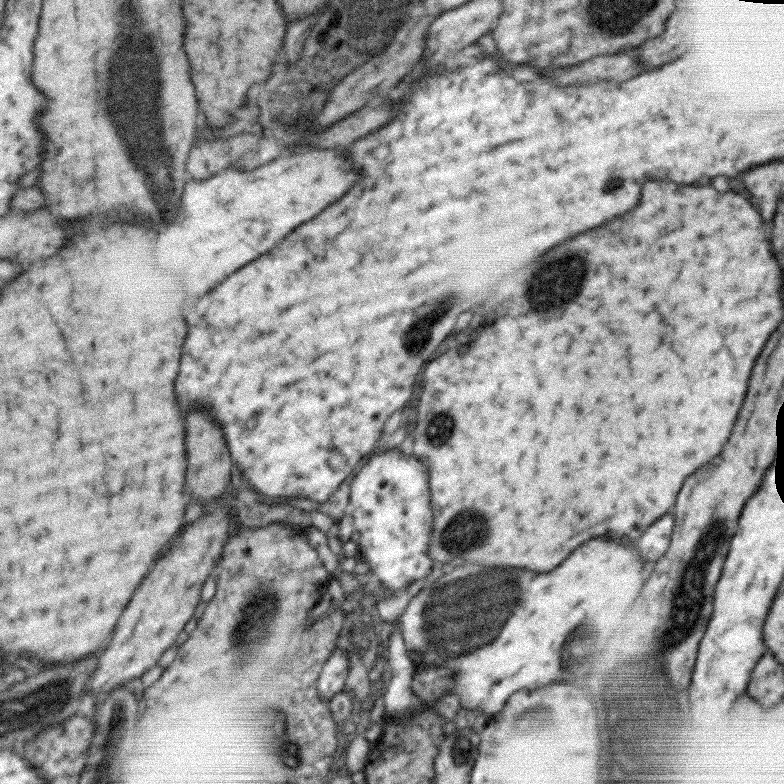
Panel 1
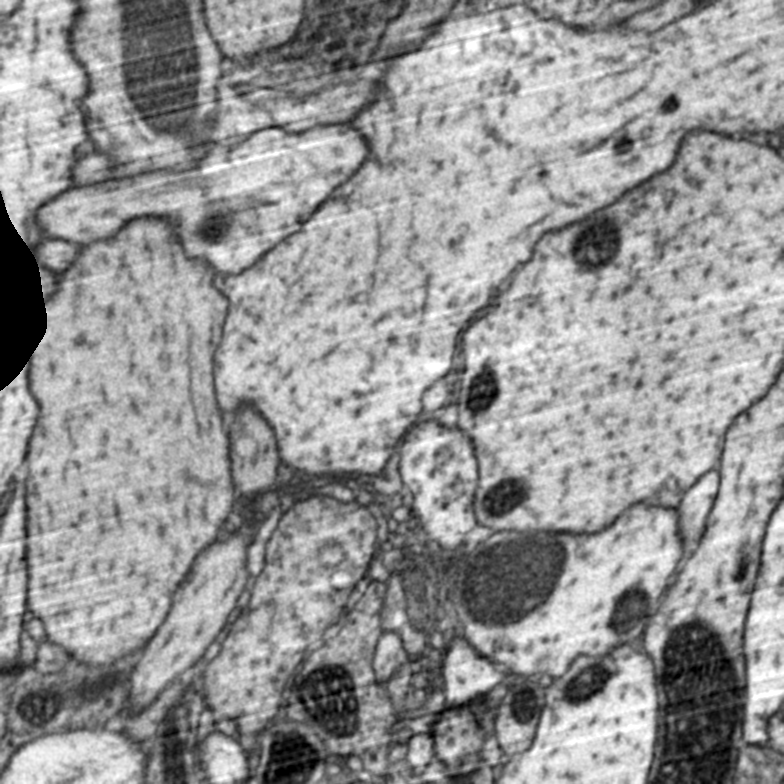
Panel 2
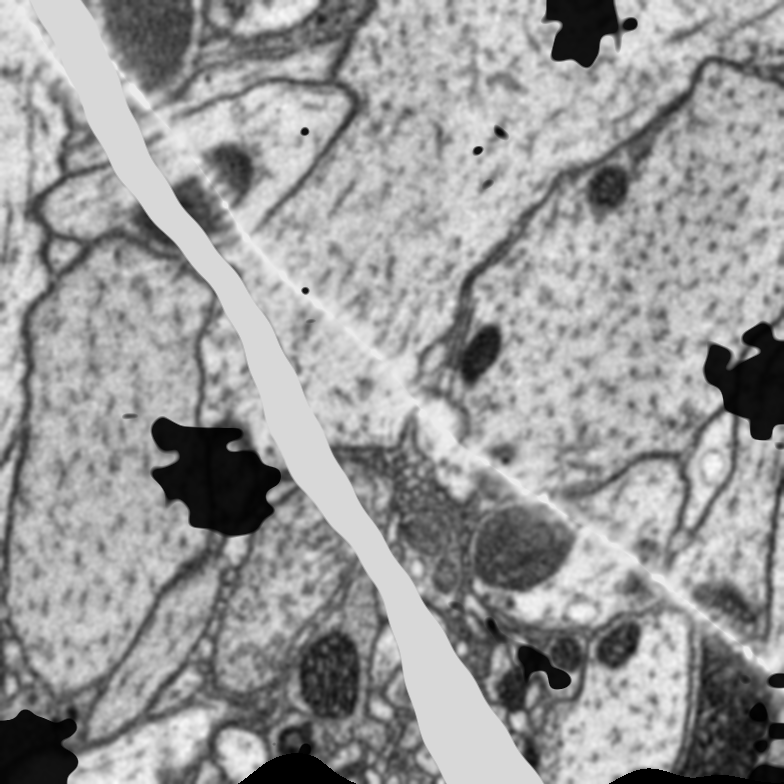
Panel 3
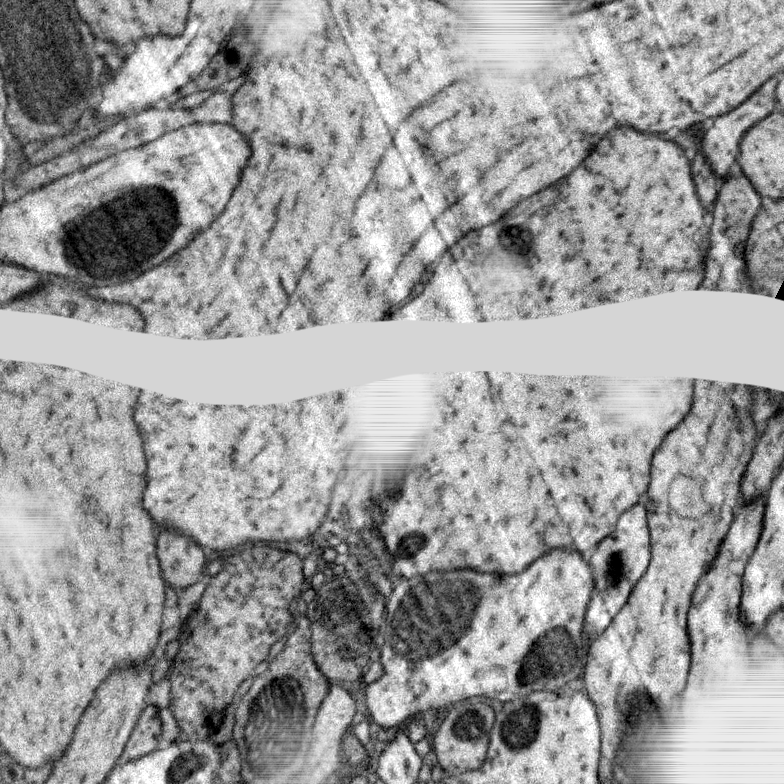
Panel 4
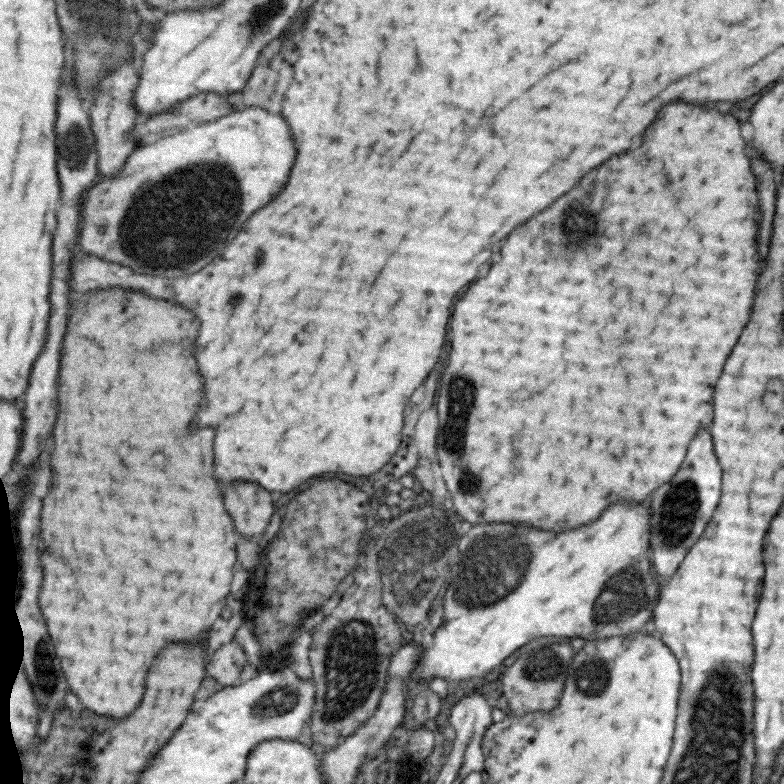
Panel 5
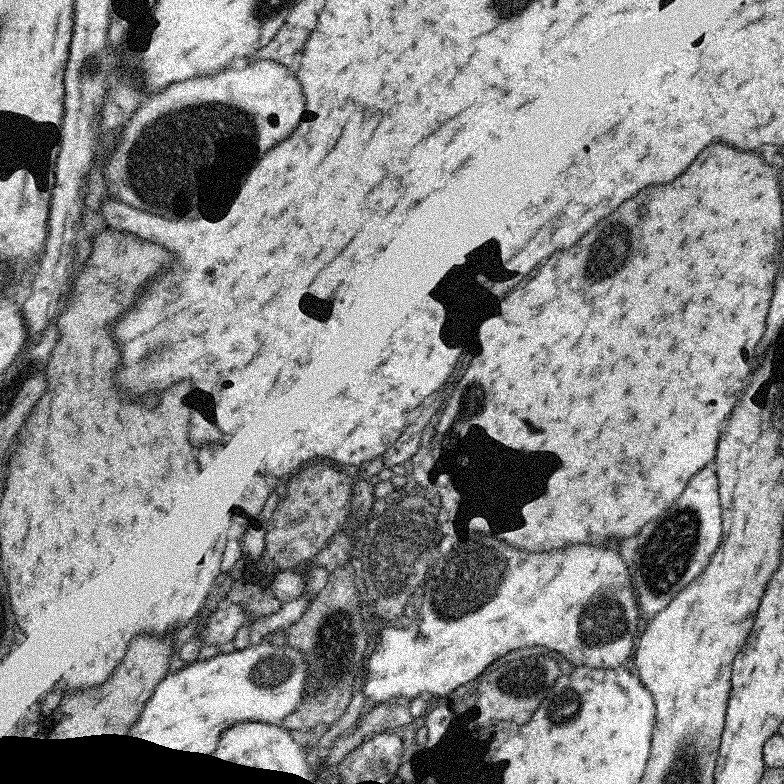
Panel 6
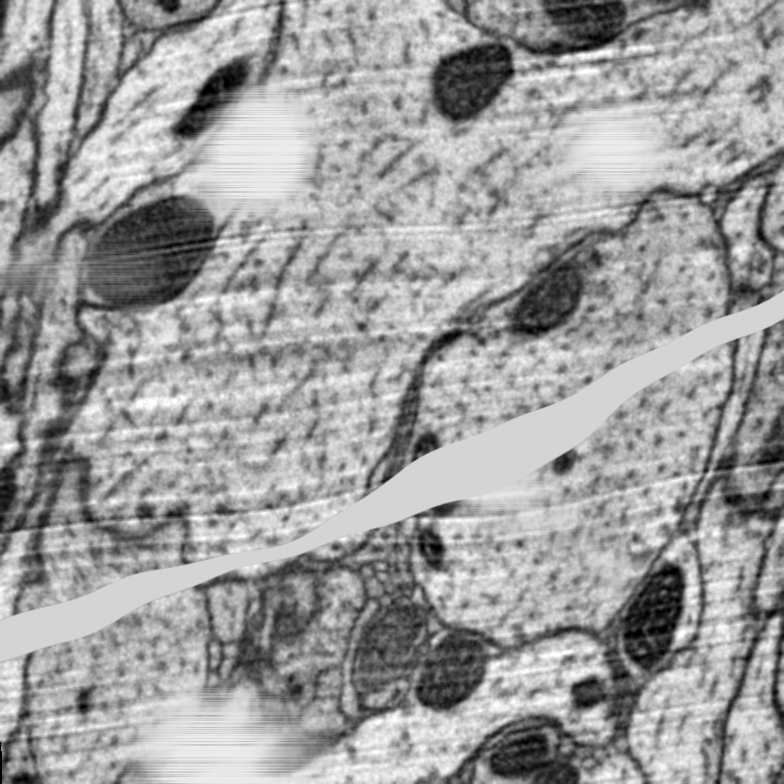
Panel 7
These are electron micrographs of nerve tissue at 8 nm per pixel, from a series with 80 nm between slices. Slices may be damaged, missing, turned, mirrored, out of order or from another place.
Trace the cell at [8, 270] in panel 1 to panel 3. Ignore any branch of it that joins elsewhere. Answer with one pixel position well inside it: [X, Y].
[62, 254]

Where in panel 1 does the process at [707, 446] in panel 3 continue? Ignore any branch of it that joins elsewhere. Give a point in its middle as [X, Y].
[652, 544]

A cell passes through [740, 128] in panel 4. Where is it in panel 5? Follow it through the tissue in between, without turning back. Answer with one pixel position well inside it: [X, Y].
[771, 120]

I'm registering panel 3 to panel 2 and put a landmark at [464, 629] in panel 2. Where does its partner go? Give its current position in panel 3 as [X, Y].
[489, 589]

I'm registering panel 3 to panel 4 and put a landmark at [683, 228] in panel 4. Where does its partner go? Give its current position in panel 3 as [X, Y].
[776, 193]

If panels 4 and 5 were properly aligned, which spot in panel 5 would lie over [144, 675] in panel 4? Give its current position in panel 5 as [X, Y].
[215, 614]

